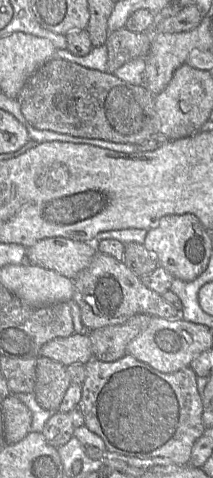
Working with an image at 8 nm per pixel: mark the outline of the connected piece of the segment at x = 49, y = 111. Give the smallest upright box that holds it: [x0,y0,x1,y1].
[16,59,160,144]

